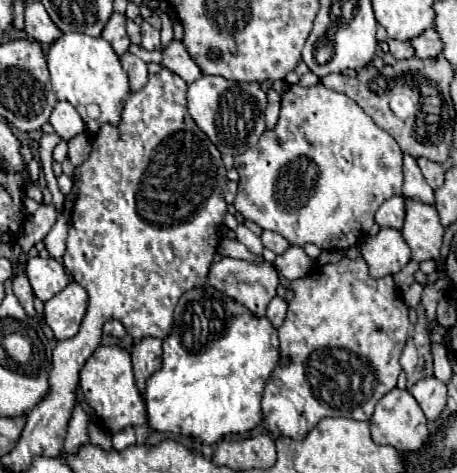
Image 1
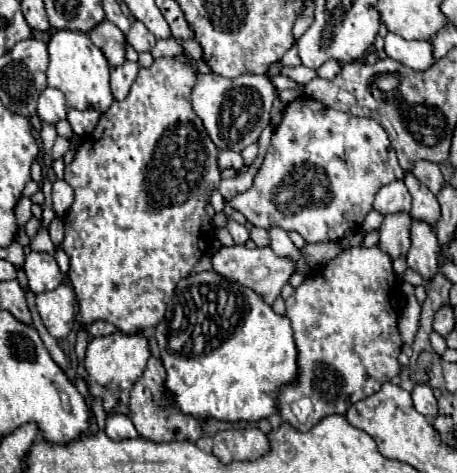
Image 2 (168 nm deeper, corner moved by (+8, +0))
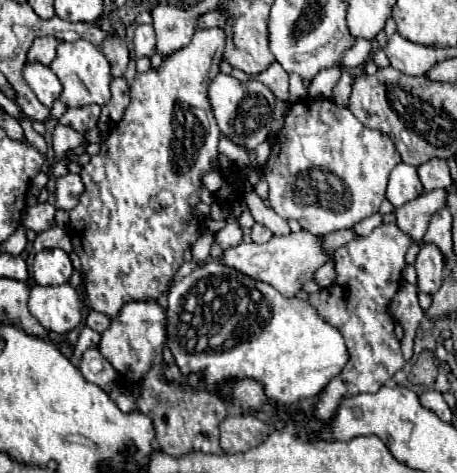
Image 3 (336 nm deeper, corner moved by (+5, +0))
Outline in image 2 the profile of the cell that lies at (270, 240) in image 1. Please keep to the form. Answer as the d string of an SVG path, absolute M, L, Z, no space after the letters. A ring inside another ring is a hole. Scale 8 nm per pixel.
M252 227L250 239L252 239L258 247L268 247L268 245L270 245L270 233L268 233L266 229L260 229L260 227Z

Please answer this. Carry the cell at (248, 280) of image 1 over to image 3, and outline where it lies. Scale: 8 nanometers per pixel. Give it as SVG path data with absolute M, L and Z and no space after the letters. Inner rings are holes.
M297 231L297 233L289 233L289 235L273 235L267 243L239 243L231 249L227 249L223 253L223 263L229 267L235 267L237 271L243 271L245 275L257 279L257 281L265 281L269 285L273 285L281 295L287 297L295 297L301 287L313 279L315 271L327 263L331 259L331 255L323 249L323 237L317 237L309 231Z

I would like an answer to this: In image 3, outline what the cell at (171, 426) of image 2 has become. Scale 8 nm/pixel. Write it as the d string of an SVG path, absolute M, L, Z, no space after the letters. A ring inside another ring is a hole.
M155 365L141 383L141 395L137 397L137 409L151 415L157 431L157 445L171 457L185 457L189 453L223 455L219 445L219 423L227 417L227 407L211 393L201 393L177 383L167 383L163 375L165 365Z

